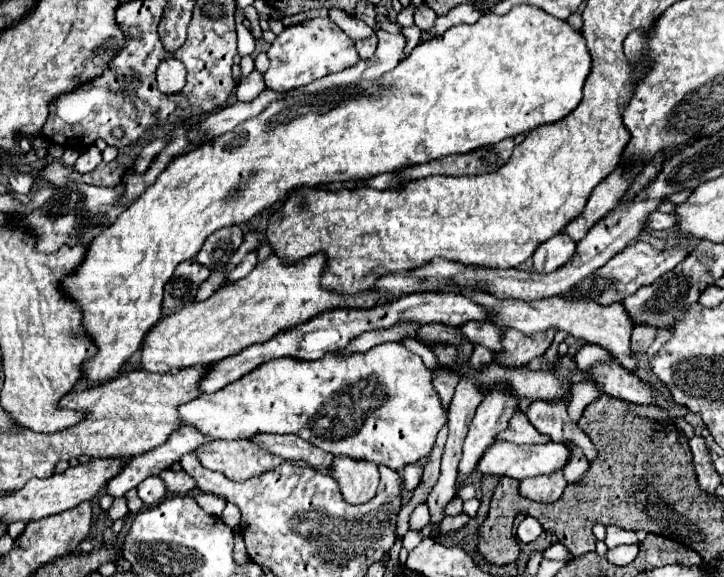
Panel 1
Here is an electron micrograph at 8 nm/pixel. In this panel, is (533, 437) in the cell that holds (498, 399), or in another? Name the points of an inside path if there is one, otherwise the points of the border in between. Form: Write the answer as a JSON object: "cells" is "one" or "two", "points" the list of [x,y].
{"cells":"two","points":[[495,441],[496,436],[508,427],[509,421],[512,419],[512,416],[517,411]]}

